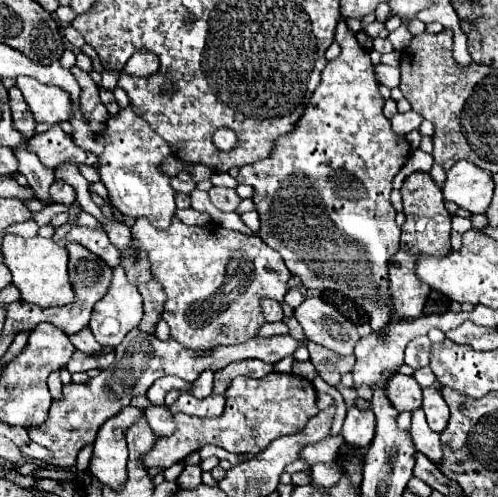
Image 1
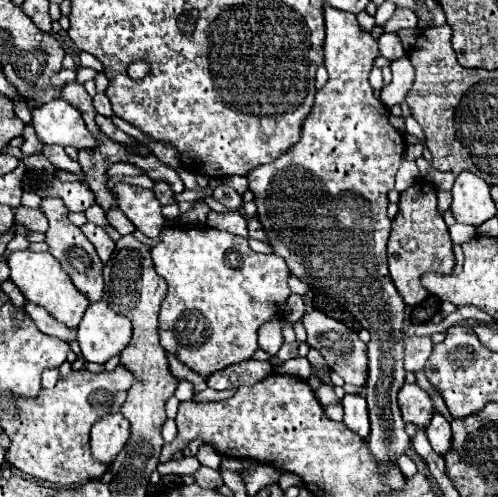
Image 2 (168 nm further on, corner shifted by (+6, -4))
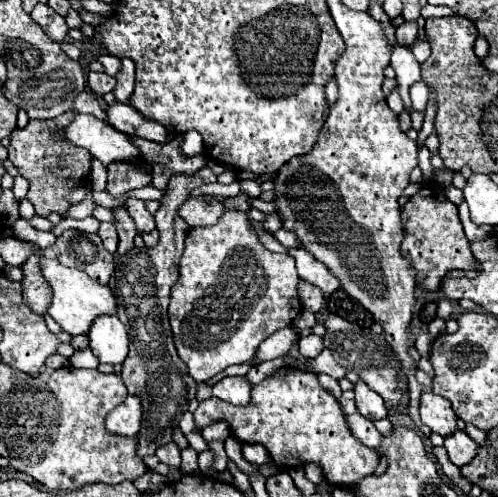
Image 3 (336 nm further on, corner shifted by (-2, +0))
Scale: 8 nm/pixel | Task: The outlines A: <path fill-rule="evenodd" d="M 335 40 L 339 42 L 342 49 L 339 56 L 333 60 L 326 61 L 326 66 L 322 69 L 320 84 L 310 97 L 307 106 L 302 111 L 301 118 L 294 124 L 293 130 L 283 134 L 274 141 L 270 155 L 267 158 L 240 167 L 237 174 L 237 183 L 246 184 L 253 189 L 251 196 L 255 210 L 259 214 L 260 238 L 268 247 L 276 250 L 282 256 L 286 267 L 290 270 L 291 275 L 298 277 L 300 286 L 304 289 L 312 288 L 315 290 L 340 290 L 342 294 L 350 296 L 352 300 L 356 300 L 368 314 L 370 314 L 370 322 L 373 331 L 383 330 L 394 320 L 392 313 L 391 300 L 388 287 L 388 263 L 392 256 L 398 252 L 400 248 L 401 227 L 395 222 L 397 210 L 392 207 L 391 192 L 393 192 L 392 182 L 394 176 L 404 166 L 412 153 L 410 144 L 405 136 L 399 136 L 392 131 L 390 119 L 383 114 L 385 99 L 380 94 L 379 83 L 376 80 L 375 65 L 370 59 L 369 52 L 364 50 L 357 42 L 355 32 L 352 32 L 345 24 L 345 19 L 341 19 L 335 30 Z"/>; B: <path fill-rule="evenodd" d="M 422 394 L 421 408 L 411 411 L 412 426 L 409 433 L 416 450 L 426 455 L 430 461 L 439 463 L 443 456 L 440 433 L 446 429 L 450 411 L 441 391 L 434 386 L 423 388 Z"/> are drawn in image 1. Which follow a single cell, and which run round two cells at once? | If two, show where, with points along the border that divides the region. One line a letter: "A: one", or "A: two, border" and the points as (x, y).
A: one
B: two, border (421, 408), (427, 424), (435, 432), (439, 433)

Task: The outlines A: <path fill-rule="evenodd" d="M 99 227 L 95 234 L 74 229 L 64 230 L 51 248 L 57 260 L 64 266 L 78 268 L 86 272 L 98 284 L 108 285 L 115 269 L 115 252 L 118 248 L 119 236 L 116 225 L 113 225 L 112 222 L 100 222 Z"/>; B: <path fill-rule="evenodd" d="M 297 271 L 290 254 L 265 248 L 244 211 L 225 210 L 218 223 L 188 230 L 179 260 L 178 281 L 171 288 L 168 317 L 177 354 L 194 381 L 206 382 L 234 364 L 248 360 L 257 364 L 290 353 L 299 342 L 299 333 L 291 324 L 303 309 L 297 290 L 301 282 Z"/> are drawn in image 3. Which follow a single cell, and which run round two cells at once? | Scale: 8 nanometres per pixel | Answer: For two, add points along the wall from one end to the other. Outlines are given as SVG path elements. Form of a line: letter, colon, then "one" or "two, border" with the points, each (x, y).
A: two, border (97, 233), (102, 244), (114, 256)
B: two, border (290, 326), (285, 325), (276, 329), (257, 348), (254, 359)

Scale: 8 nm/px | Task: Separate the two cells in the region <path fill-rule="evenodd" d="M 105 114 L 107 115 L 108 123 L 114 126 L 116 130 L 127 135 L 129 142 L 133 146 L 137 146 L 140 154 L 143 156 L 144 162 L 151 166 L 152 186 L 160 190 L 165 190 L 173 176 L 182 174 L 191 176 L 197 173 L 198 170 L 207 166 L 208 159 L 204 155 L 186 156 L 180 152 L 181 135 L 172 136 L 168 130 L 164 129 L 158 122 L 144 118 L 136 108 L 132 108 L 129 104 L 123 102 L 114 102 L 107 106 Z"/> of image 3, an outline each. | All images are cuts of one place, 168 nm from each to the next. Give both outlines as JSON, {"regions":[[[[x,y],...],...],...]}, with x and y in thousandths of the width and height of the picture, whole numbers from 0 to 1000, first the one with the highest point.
{"regions":[[[[229,205],[215,213],[211,229],[217,247],[251,272],[269,272],[291,282],[331,288],[343,282],[345,272],[317,245],[289,237],[273,217],[247,205]]],[[[255,272],[259,286],[275,294],[289,326],[303,334],[305,374],[331,382],[347,354],[384,354],[416,334],[410,312],[373,314],[361,306],[363,272],[343,276],[339,286],[317,288],[269,272]]]]}

